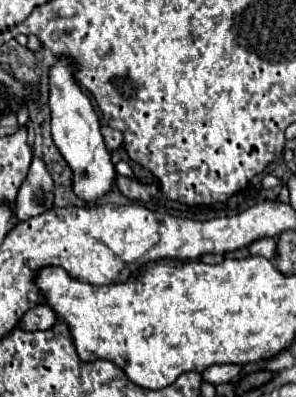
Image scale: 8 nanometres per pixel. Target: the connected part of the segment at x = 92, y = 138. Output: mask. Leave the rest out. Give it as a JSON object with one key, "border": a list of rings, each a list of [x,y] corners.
{"border":[[[57,58],[57,64],[51,68],[51,94],[49,94],[49,106],[51,106],[51,132],[53,142],[59,148],[61,156],[73,170],[73,194],[91,204],[97,198],[105,196],[117,178],[115,164],[111,162],[111,152],[107,150],[103,136],[99,132],[99,118],[89,102],[89,98],[79,90],[75,84],[73,68],[69,66],[69,60]]]}

